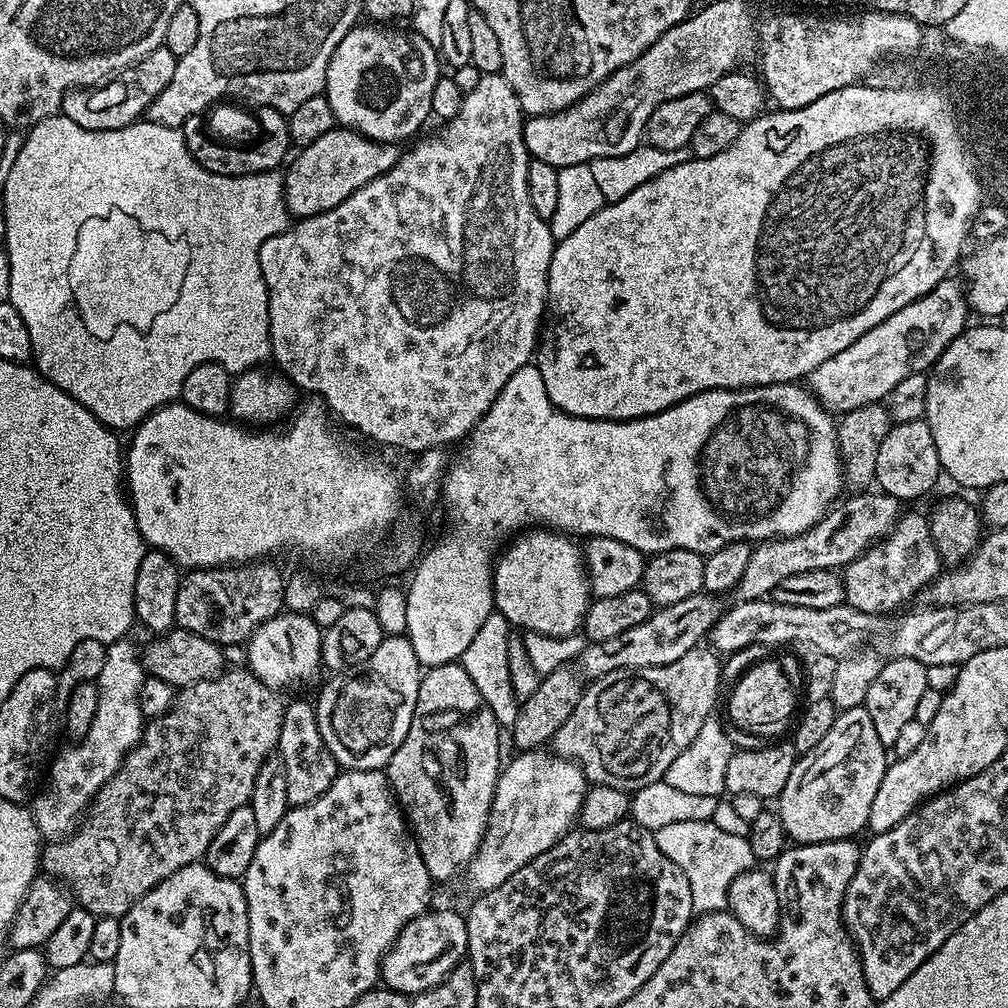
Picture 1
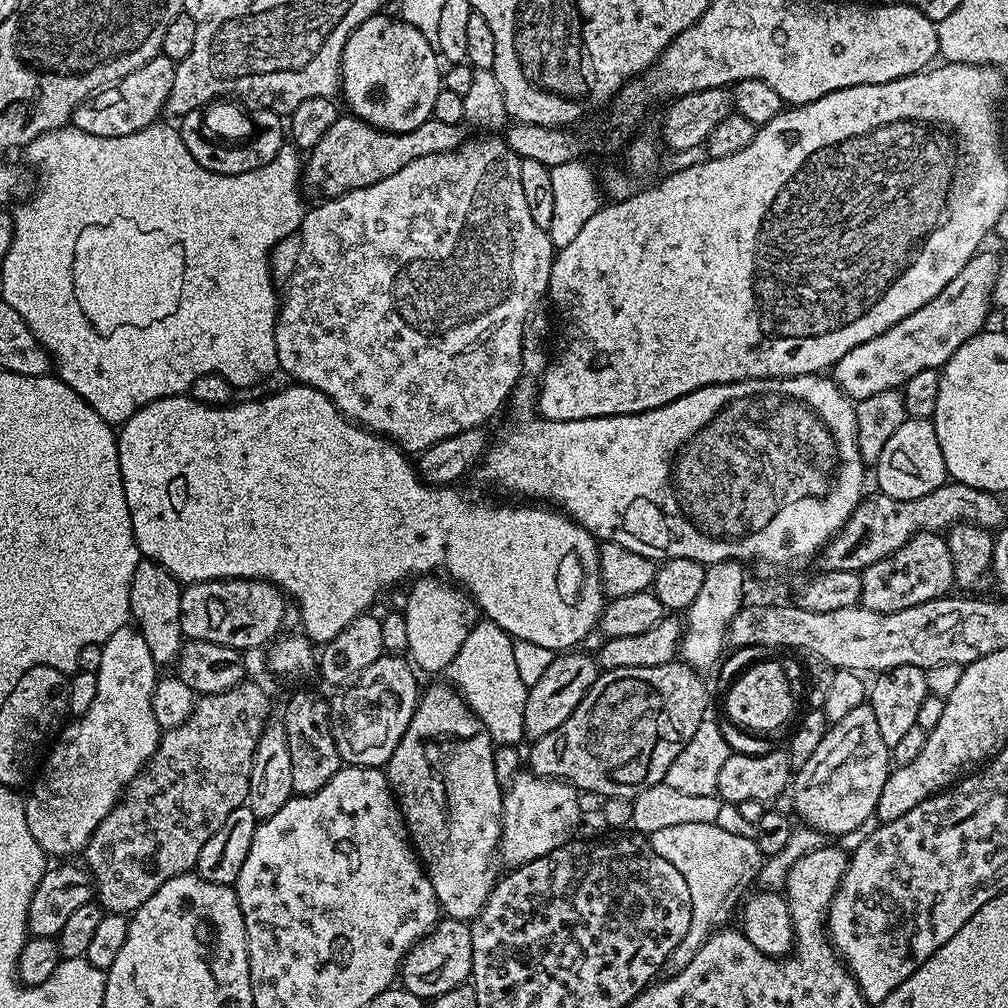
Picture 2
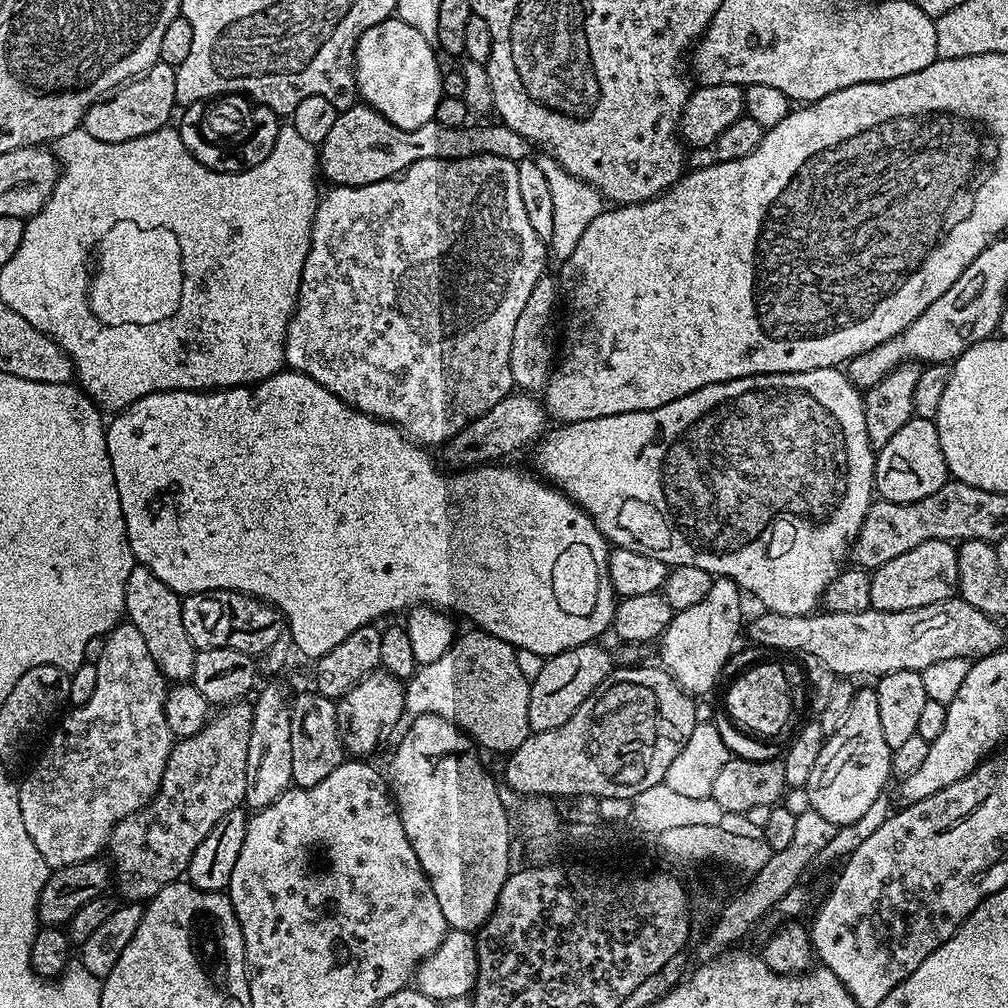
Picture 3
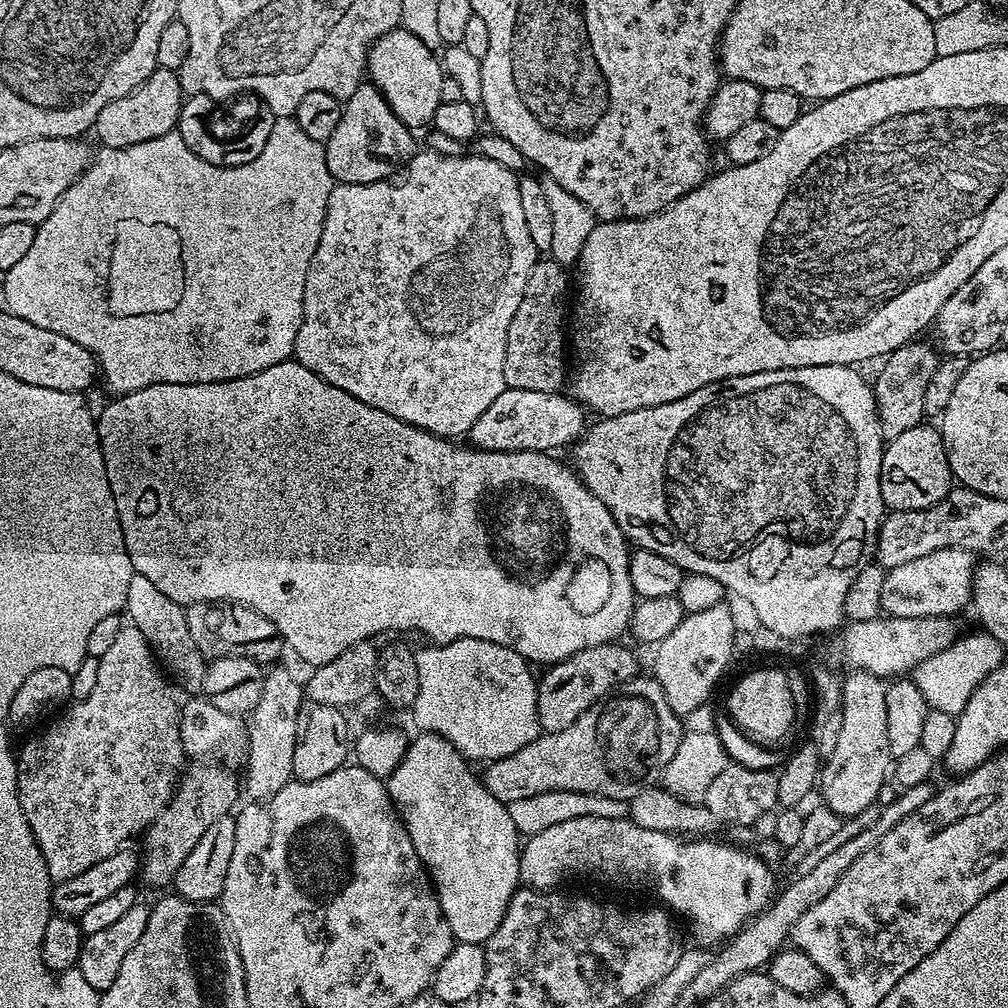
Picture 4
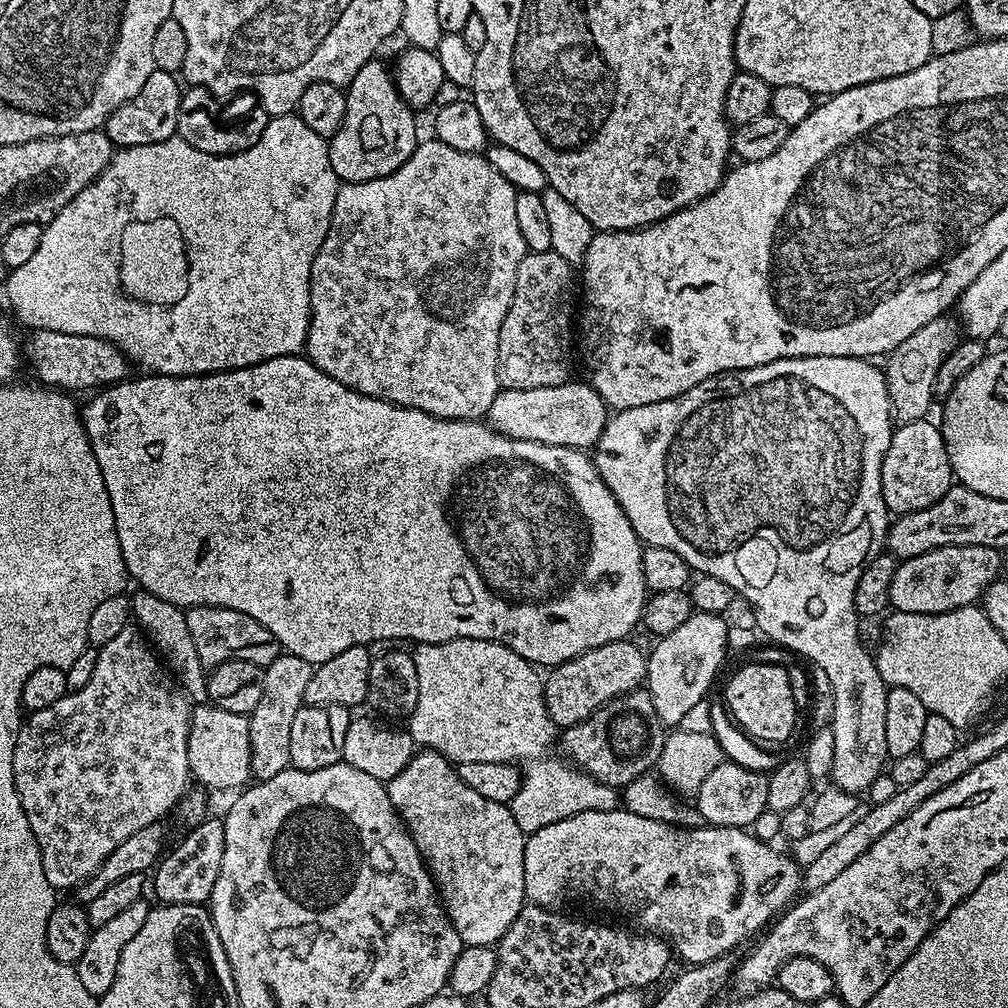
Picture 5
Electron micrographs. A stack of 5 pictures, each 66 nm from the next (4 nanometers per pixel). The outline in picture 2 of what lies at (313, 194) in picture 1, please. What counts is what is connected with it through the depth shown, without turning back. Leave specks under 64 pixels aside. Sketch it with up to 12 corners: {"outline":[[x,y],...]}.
{"outline":[[337,115],[303,161],[331,198],[459,148],[463,123],[384,132]]}

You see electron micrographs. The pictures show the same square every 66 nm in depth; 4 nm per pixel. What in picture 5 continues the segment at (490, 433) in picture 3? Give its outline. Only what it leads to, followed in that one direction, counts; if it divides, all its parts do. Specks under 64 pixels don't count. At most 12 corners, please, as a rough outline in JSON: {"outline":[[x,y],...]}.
{"outline":[[587,382],[501,388],[486,417],[515,440],[595,449],[610,409]]}

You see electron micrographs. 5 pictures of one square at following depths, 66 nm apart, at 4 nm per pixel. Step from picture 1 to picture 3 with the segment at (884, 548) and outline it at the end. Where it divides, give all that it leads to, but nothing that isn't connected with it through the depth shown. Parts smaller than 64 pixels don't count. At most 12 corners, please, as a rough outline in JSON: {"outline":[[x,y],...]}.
{"outline":[[922,542],[871,573],[879,612],[958,592],[957,545]]}

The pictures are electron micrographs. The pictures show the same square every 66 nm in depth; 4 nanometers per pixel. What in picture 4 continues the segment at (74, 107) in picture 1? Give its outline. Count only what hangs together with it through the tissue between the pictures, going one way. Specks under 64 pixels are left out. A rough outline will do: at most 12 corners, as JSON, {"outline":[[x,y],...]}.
{"outline":[[157,66],[130,94],[102,106],[106,148],[173,131],[185,99],[179,75]]}

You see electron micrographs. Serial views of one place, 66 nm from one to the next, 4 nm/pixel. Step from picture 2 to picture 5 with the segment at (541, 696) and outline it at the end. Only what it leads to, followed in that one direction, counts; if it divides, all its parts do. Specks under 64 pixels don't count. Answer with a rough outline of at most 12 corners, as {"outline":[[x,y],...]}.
{"outline":[[628,638],[543,677],[557,729],[645,683],[648,657]]}

